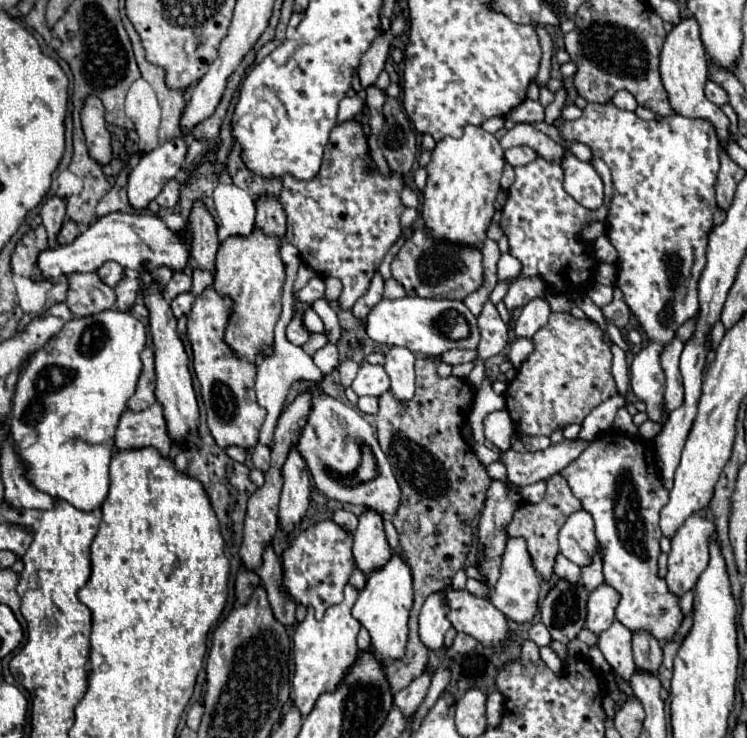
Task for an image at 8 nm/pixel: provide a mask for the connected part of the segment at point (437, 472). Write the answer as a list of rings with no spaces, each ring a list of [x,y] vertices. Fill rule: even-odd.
[[[417,358],[417,392],[413,400],[401,408],[385,392],[379,396],[377,436],[381,450],[393,468],[393,474],[401,486],[401,506],[393,516],[393,524],[399,532],[399,542],[407,564],[413,572],[415,604],[409,618],[409,642],[407,654],[385,666],[385,678],[391,686],[391,694],[397,694],[411,680],[419,678],[427,664],[427,648],[417,636],[417,616],[425,598],[447,586],[457,570],[463,568],[467,552],[473,542],[473,518],[481,512],[485,492],[491,478],[485,466],[473,454],[473,448],[463,440],[461,426],[467,422],[473,408],[473,392],[465,380],[439,378],[439,362],[433,358]]]

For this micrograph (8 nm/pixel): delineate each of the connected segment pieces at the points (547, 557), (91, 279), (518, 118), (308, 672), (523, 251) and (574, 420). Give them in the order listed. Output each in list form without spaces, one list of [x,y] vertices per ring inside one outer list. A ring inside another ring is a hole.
[[[555,474],[547,480],[545,498],[539,504],[519,504],[517,512],[513,514],[513,520],[507,528],[507,532],[509,532],[509,536],[523,536],[527,540],[527,548],[529,548],[533,566],[541,574],[541,578],[545,578],[545,580],[551,578],[553,560],[559,552],[557,534],[559,534],[561,526],[565,524],[565,520],[569,518],[569,514],[575,512],[577,508],[581,508],[581,502],[569,492],[569,486],[565,484],[565,480],[561,480],[561,476]]]
[[[95,272],[67,274],[67,306],[75,318],[93,316],[115,308],[115,292],[99,280]]]
[[[525,100],[521,102],[517,108],[513,108],[513,112],[509,112],[509,118],[513,122],[535,122],[535,120],[543,120],[543,106],[535,100]]]
[[[347,584],[345,586],[345,598],[341,604],[337,606],[329,606],[323,620],[315,620],[313,612],[307,612],[307,618],[297,624],[295,628],[295,636],[293,636],[293,652],[295,652],[295,676],[293,676],[293,706],[301,712],[301,716],[305,718],[317,698],[323,692],[335,692],[337,686],[343,682],[345,674],[349,672],[349,668],[357,662],[357,632],[361,628],[361,624],[351,616],[351,608],[357,600],[359,592]]]
[[[537,156],[533,162],[525,164],[521,168],[515,168],[515,182],[509,188],[507,206],[503,206],[501,226],[503,226],[505,236],[509,238],[509,254],[515,256],[523,264],[523,270],[519,274],[521,278],[537,276],[549,286],[549,292],[573,296],[573,294],[587,292],[589,282],[593,282],[593,278],[595,278],[595,266],[597,266],[597,260],[593,258],[593,246],[589,242],[583,242],[581,232],[585,230],[585,226],[603,221],[607,217],[612,196],[607,194],[602,206],[597,210],[589,210],[589,208],[581,206],[563,188],[563,166],[561,164],[563,164],[563,160],[549,162],[541,156]]]
[[[551,314],[549,324],[537,330],[533,336],[535,350],[519,366],[517,376],[509,382],[505,402],[515,428],[531,436],[551,436],[555,430],[569,424],[581,424],[581,420],[597,406],[617,392],[615,380],[611,376],[611,350],[603,342],[603,332],[591,320],[577,320],[571,314]]]

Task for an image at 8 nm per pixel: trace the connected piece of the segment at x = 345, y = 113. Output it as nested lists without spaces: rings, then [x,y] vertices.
[[[365,92],[357,94],[357,98],[343,98],[341,104],[339,104],[337,122],[343,124],[343,122],[347,122],[349,118],[353,118],[355,114],[359,114],[359,112],[361,112],[361,104],[363,104],[363,98],[365,98]]]

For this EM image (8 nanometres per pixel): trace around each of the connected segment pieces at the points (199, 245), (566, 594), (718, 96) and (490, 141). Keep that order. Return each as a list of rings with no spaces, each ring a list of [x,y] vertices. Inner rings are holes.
[[[201,200],[193,202],[189,214],[191,228],[191,256],[199,270],[213,272],[215,270],[215,254],[221,244],[217,236],[217,224]]]
[[[559,578],[545,600],[541,600],[541,620],[553,640],[563,644],[577,638],[587,618],[587,588],[581,582]]]
[[[713,80],[707,82],[707,86],[705,86],[705,96],[707,96],[713,104],[717,104],[717,106],[723,106],[723,104],[729,102],[727,92],[725,92],[719,84],[713,84]]]
[[[465,126],[461,138],[445,136],[439,140],[431,154],[431,162],[427,164],[429,176],[421,202],[421,218],[429,236],[481,250],[495,214],[503,166],[505,158],[499,140],[479,126]]]

